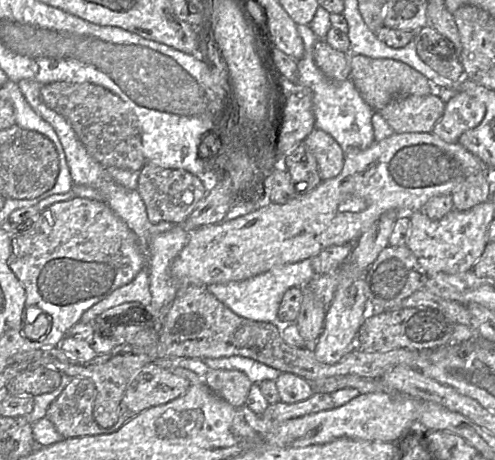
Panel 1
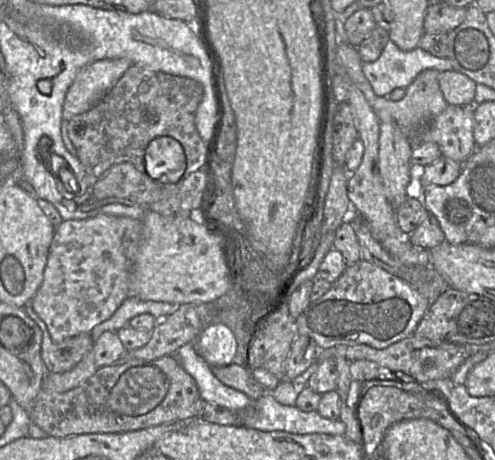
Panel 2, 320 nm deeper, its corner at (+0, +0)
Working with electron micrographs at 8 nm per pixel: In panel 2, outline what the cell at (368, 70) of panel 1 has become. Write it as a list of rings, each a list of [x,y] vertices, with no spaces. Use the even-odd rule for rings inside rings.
[[[456,71],[440,72],[438,82],[449,105],[472,106],[474,109],[476,82]]]

